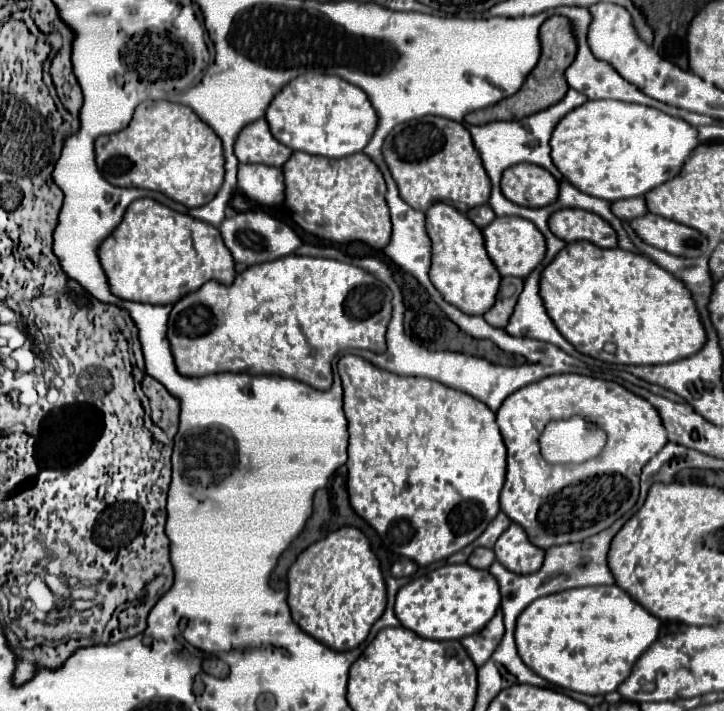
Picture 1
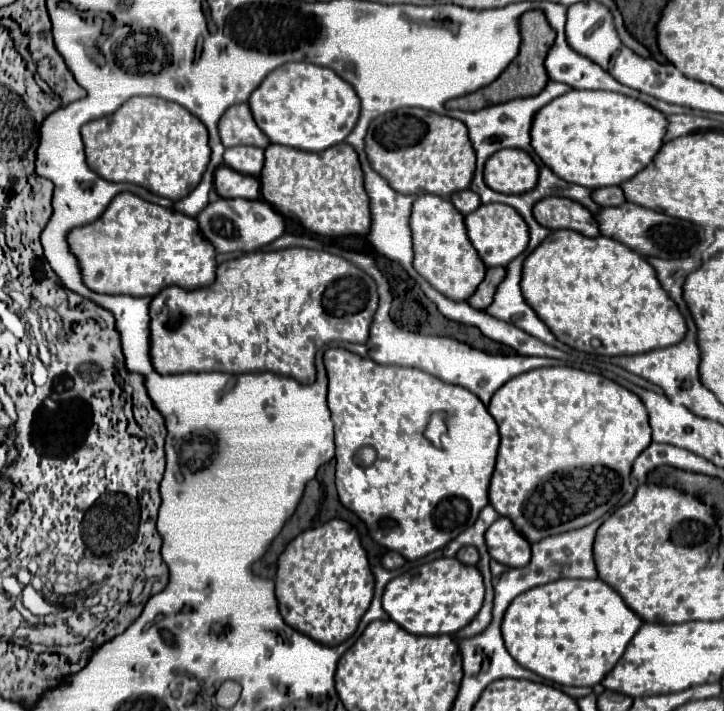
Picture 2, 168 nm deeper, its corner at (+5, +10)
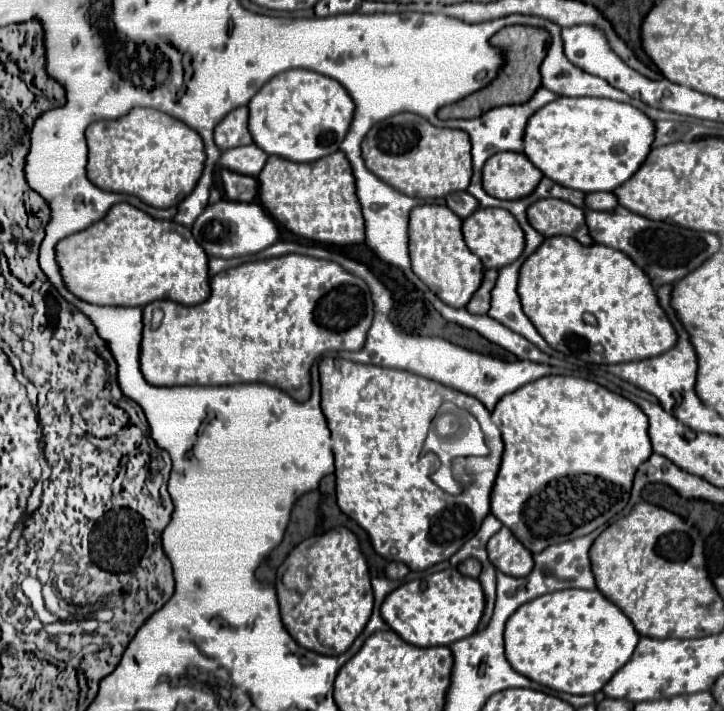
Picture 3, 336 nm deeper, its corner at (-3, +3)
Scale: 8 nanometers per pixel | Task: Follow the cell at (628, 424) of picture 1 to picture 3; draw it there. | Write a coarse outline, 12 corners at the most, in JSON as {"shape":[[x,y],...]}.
{"shape":[[502,397],[490,513],[530,553],[608,525],[652,455],[626,397]]}

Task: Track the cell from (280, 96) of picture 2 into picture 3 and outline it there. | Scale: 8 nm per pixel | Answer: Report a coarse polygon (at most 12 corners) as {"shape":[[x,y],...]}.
{"shape":[[308,69],[248,101],[264,153],[310,163],[338,151],[354,103]]}

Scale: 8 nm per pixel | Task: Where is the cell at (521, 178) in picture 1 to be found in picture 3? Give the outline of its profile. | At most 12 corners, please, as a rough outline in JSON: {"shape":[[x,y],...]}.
{"shape":[[496,153],[482,187],[496,199],[532,193],[542,173],[524,153]]}

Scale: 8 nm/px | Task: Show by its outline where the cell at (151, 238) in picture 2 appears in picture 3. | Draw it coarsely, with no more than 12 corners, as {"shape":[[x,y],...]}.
{"shape":[[128,203],[56,245],[92,305],[208,299],[190,229]]}

